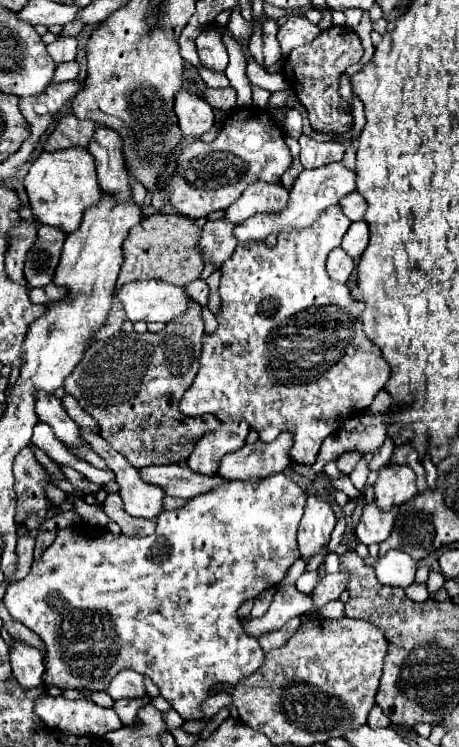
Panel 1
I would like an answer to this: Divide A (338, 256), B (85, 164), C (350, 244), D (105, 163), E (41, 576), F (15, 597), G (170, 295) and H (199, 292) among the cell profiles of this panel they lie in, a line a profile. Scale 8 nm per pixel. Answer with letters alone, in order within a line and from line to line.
A
B
C
D
E F
G
H

